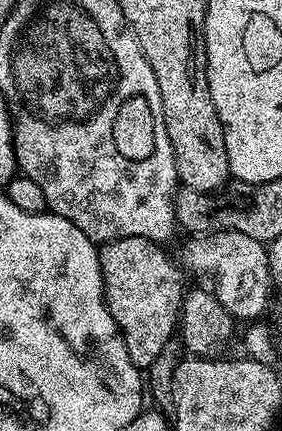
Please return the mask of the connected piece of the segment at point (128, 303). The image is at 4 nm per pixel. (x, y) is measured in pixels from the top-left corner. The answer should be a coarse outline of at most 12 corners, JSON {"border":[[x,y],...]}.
{"border":[[149,238],[103,243],[104,302],[135,366],[174,338],[182,270]]}

